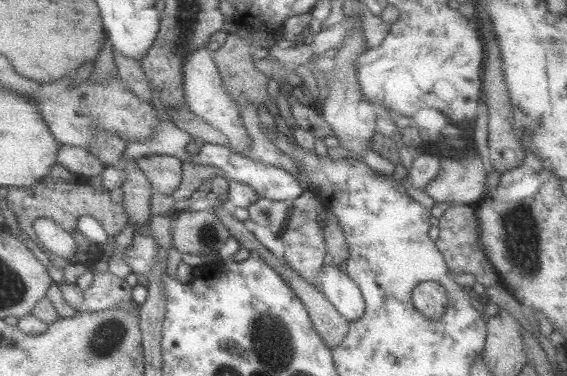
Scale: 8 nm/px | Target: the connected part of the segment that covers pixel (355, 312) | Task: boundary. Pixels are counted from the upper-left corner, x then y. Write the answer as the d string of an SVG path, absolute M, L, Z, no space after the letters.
M335 264L324 265L323 273L319 289L337 313L348 322L363 316L364 301L355 282Z

